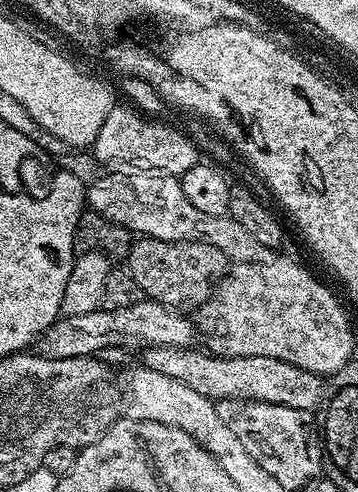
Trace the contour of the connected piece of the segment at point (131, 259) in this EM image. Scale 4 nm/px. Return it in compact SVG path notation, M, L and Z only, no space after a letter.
M140 238L132 242L131 251L125 258L125 270L134 279L139 280L140 292L148 299L156 299L158 303L164 303L167 307L198 309L211 298L213 288L220 282L221 277L226 276L229 270L229 261L221 249L213 249L213 245L205 245L197 241L188 243L166 243L160 239Z

